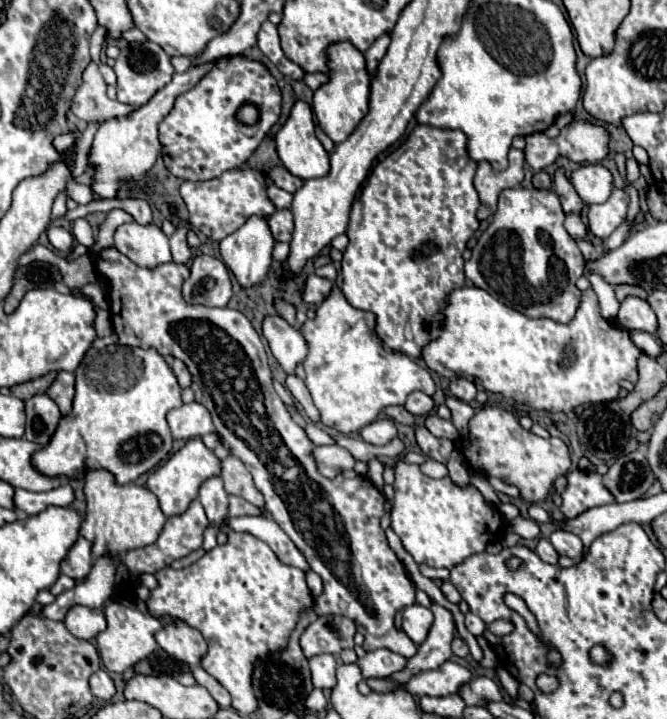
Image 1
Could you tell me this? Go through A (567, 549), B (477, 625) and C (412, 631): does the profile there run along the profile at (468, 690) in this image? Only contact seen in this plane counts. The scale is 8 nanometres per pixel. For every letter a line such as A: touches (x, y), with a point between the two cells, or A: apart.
A: apart
B: apart
C: apart

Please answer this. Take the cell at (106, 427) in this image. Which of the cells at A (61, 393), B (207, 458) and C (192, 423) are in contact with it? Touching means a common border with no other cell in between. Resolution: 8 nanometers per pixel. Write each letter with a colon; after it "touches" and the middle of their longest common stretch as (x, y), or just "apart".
A: touches (74, 395)
B: touches (157, 465)
C: touches (167, 421)

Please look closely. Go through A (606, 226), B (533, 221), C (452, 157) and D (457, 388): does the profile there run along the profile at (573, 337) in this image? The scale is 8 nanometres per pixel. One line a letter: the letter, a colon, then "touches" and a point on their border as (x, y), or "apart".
A: apart
B: touches (523, 313)
C: touches (444, 305)
D: touches (466, 379)

